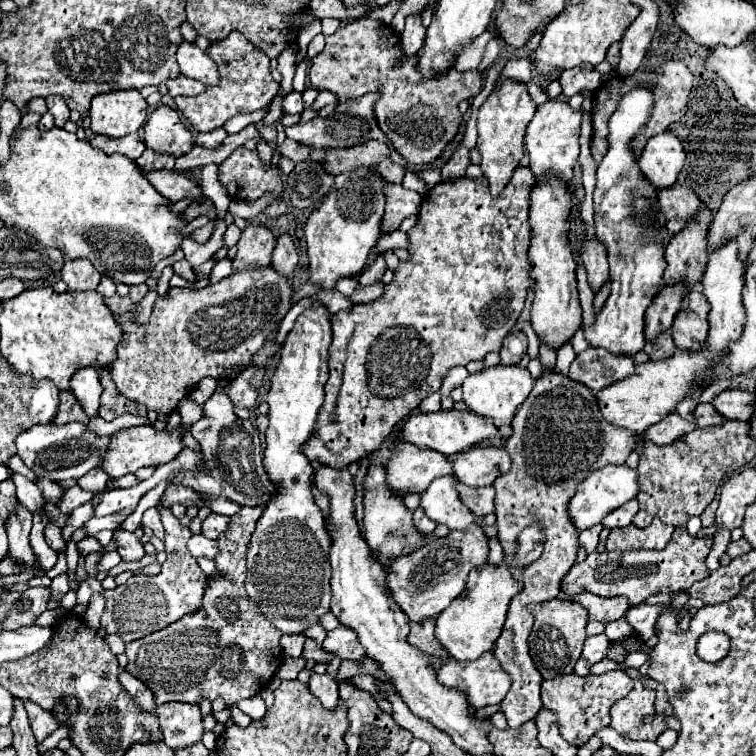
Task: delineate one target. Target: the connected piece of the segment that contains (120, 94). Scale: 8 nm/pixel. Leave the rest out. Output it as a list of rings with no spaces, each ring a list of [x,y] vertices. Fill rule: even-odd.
[[[118,90],[92,98],[88,110],[90,130],[100,136],[120,138],[136,132],[146,120],[146,100],[138,90]]]

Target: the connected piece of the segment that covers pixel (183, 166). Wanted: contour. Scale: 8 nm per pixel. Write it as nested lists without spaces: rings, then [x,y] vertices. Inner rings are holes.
[[[250,124],[246,126],[242,132],[238,134],[232,134],[228,136],[216,150],[208,150],[208,148],[202,148],[202,146],[194,146],[188,154],[176,158],[176,164],[174,164],[174,170],[176,172],[188,172],[188,170],[194,170],[194,168],[202,168],[206,164],[220,164],[224,162],[224,158],[228,158],[228,154],[232,154],[232,150],[240,148],[246,140],[262,140],[256,126]]]

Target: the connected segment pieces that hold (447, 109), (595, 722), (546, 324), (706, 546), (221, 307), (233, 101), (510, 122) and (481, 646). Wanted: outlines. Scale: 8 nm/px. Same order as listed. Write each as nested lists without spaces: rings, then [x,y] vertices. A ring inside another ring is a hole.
[[[362,17],[326,36],[324,50],[310,62],[308,78],[314,88],[336,94],[338,102],[380,92],[374,106],[380,130],[410,168],[422,168],[434,164],[458,134],[464,120],[458,104],[482,90],[482,74],[478,70],[460,72],[450,66],[446,72],[426,78],[418,68],[420,54],[406,56],[400,48],[401,40],[389,25]]]
[[[624,670],[606,672],[602,676],[586,676],[580,678],[576,674],[556,676],[552,680],[542,682],[542,704],[558,716],[560,736],[564,736],[570,744],[582,746],[586,744],[598,730],[610,724],[610,708],[614,702],[624,698],[632,690],[632,678],[626,676]]]
[[[544,176],[540,186],[532,190],[530,206],[530,224],[532,224],[532,244],[530,260],[534,268],[530,278],[534,280],[534,302],[532,302],[532,328],[536,336],[550,348],[560,348],[572,340],[576,330],[582,328],[582,308],[576,290],[576,264],[572,258],[568,242],[568,216],[572,208],[572,196],[566,190],[566,184],[558,182],[556,176]]]
[[[676,528],[672,540],[664,550],[632,550],[632,552],[592,552],[584,562],[576,562],[562,578],[560,590],[566,596],[592,592],[602,598],[626,596],[632,606],[646,602],[656,592],[674,594],[690,588],[694,582],[704,580],[710,570],[704,560],[710,552],[712,538],[692,538],[684,528]]]
[[[272,266],[262,270],[244,270],[236,272],[218,284],[210,284],[202,290],[198,288],[170,288],[168,298],[156,298],[152,314],[146,324],[138,324],[136,316],[126,314],[114,314],[116,324],[124,330],[124,338],[120,342],[118,358],[112,364],[112,378],[116,382],[116,388],[120,394],[134,402],[142,402],[148,410],[154,410],[156,414],[170,416],[178,402],[192,392],[192,388],[206,376],[218,378],[224,368],[232,368],[238,364],[248,364],[250,358],[260,350],[264,344],[264,338],[280,326],[282,318],[290,310],[290,296],[292,288],[288,286],[288,278],[280,276]]]
[[[232,32],[226,40],[214,42],[206,52],[214,62],[218,62],[220,84],[208,86],[206,92],[196,98],[174,98],[178,110],[198,132],[210,132],[214,128],[220,128],[234,114],[250,114],[264,108],[280,90],[278,82],[270,78],[270,58],[256,46],[252,46],[252,42],[248,42],[240,32]]]
[[[504,80],[500,86],[486,98],[478,112],[478,150],[482,152],[482,170],[490,182],[492,196],[498,196],[508,184],[512,172],[518,168],[520,158],[524,156],[524,134],[534,118],[536,104],[528,96],[524,82]]]
[[[502,560],[498,566],[486,562],[480,570],[471,570],[464,594],[460,594],[460,598],[456,598],[456,602],[452,602],[452,606],[448,606],[448,610],[436,618],[436,638],[456,660],[480,658],[484,652],[494,648],[506,620],[510,598],[514,598],[520,590],[522,586],[512,578],[510,564],[506,560]]]

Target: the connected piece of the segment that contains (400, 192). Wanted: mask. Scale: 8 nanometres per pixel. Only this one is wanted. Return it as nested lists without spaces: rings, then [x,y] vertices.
[[[384,182],[384,190],[386,190],[386,212],[380,234],[390,234],[400,226],[404,218],[418,214],[422,196],[412,190],[406,190],[400,184],[390,184],[390,182]]]

